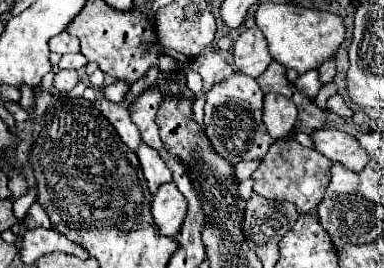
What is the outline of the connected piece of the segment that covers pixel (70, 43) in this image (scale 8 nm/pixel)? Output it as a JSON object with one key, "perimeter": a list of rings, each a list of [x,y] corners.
{"perimeter":[[[62,31],[60,35],[50,39],[50,51],[60,53],[60,55],[64,55],[64,53],[78,53],[80,51],[80,41],[76,37],[72,37],[70,33]]]}

